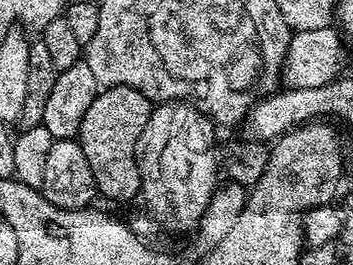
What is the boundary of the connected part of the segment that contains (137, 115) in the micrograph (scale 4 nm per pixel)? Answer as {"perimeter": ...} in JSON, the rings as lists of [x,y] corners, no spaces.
{"perimeter":[[[108,86],[100,89],[99,95],[89,104],[89,112],[85,112],[85,120],[81,120],[81,128],[77,140],[81,144],[81,152],[85,152],[85,160],[89,160],[89,168],[93,171],[96,191],[103,194],[111,202],[131,202],[140,197],[143,181],[139,175],[137,151],[141,132],[145,132],[145,124],[149,120],[153,103],[137,88],[128,86]]]}

